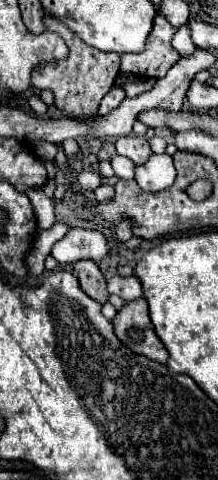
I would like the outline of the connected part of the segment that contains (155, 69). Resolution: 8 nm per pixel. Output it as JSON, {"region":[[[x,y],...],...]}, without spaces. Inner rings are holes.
{"region":[[[155,16],[153,28],[145,42],[145,50],[139,54],[123,54],[119,72],[147,78],[165,76],[171,64],[179,60],[179,54],[171,46],[173,34],[175,30],[169,26],[169,22],[163,16]]]}

